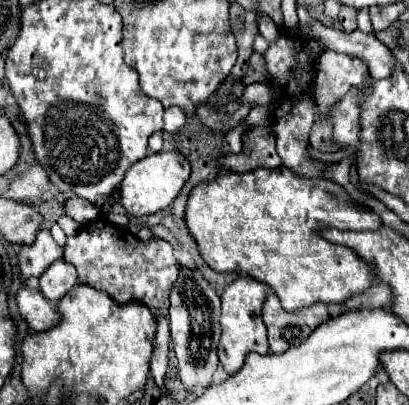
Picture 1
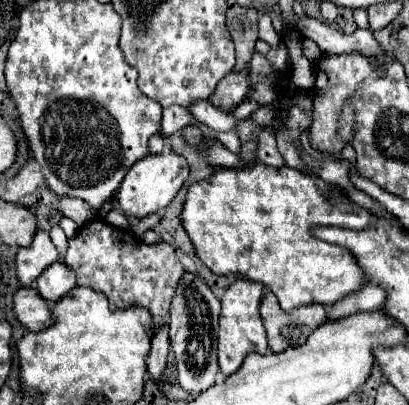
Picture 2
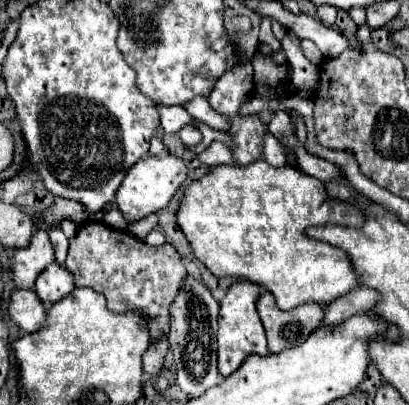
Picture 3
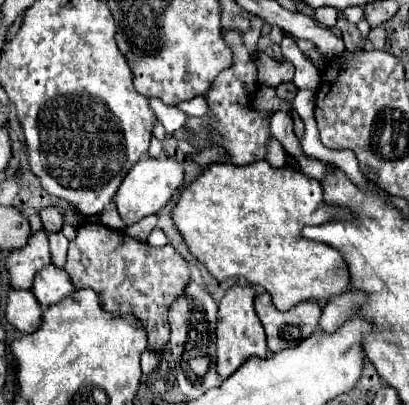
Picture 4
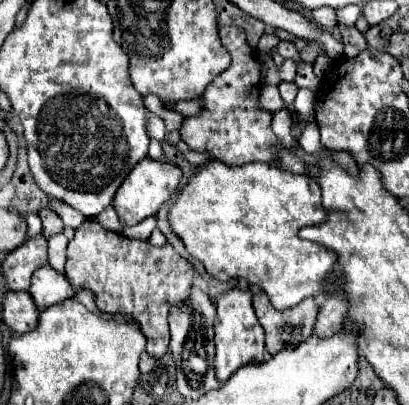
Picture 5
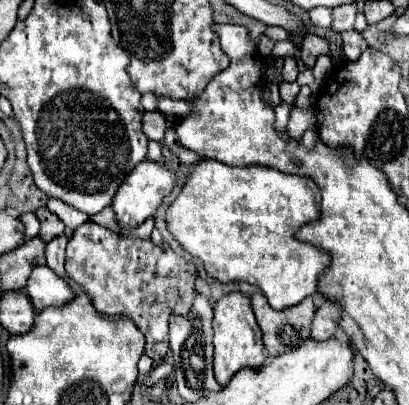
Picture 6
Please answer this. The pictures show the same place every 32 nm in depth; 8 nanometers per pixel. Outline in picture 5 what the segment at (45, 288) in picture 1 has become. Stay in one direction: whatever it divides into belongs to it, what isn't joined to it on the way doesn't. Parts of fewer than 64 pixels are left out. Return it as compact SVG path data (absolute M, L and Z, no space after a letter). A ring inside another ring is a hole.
M42 266L34 272L28 292L32 294L40 310L52 304L60 304L62 300L74 296L74 288L68 282L66 274L56 272L52 266Z

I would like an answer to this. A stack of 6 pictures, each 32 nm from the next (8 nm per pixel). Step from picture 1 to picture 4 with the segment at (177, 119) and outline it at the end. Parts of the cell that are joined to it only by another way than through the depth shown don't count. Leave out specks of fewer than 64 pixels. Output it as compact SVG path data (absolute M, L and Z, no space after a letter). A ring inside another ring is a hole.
M154 98L150 100L150 104L152 104L152 110L156 112L158 120L164 124L168 134L174 134L176 130L180 130L186 124L186 120L188 120L188 114L184 114L178 106L160 104L160 100L154 100Z

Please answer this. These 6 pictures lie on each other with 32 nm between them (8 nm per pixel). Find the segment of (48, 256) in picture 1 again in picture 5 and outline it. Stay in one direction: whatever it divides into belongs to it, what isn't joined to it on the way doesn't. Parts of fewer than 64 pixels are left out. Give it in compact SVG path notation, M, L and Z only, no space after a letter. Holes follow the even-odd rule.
M44 234L28 238L20 248L4 258L4 274L8 290L28 290L36 268L48 264L48 240Z

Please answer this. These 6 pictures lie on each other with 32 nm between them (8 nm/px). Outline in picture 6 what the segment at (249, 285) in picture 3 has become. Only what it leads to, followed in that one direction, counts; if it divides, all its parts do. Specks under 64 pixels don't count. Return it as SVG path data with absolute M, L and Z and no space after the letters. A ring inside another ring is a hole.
M230 292L222 296L216 302L214 308L214 376L224 386L236 370L242 370L244 366L262 366L266 364L266 352L262 342L262 330L254 318L250 296L242 292Z

